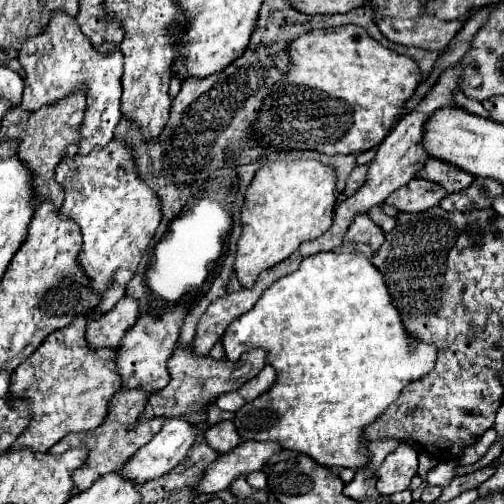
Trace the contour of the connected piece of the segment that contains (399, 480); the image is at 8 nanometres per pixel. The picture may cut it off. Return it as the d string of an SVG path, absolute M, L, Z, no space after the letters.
M400 443L394 453L390 453L378 467L376 489L380 495L392 495L408 489L412 477L418 469L418 453L408 445Z

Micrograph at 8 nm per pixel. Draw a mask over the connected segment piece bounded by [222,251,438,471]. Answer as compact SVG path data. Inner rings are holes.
M328 251L304 259L298 271L270 285L258 303L234 319L222 335L226 359L232 363L252 347L264 349L268 365L276 369L274 385L256 401L236 411L234 425L242 441L276 441L282 449L310 455L322 467L362 469L366 465L358 451L362 429L386 411L402 387L434 367L438 349L428 343L416 343L416 349L410 349L412 343L416 341L404 331L382 275L362 253Z

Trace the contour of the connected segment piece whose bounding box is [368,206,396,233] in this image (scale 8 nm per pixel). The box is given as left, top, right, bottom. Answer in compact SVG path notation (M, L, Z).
M375 206L370 209L368 211L368 215L384 233L387 233L396 227L395 217L391 217L383 213L380 206Z

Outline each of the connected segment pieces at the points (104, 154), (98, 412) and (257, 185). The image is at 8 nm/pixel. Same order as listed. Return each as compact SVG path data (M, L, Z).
M112 139L104 149L98 147L86 157L68 157L56 167L56 183L64 187L66 199L60 215L76 221L84 237L80 267L88 275L90 289L100 295L100 303L84 317L98 317L110 311L134 277L144 249L152 241L160 223L160 199L138 177L130 147Z
M76 317L70 325L54 331L44 343L12 373L10 395L30 403L30 423L12 443L10 451L28 447L46 453L54 443L68 433L82 433L96 429L108 413L112 395L120 389L120 375L116 375L116 351L92 351L84 339L86 319Z
M292 159L262 165L244 193L240 211L242 235L238 239L234 271L242 287L252 287L258 275L288 259L304 241L328 231L334 215L336 173L312 159Z

